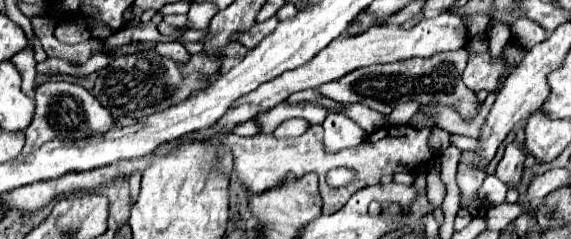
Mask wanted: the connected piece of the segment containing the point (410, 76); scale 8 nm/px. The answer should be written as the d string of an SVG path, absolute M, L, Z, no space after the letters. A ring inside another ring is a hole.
M447 51L437 53L433 57L413 57L407 61L387 63L387 65L369 65L363 69L357 69L353 73L347 73L343 79L323 84L319 87L319 93L339 103L363 103L369 109L379 111L381 115L389 115L393 111L393 105L405 103L405 101L417 101L423 105L449 105L455 107L463 117L473 117L479 111L479 105L475 101L475 93L467 89L461 81L461 71L467 63L467 51ZM347 87L347 97L341 93Z

